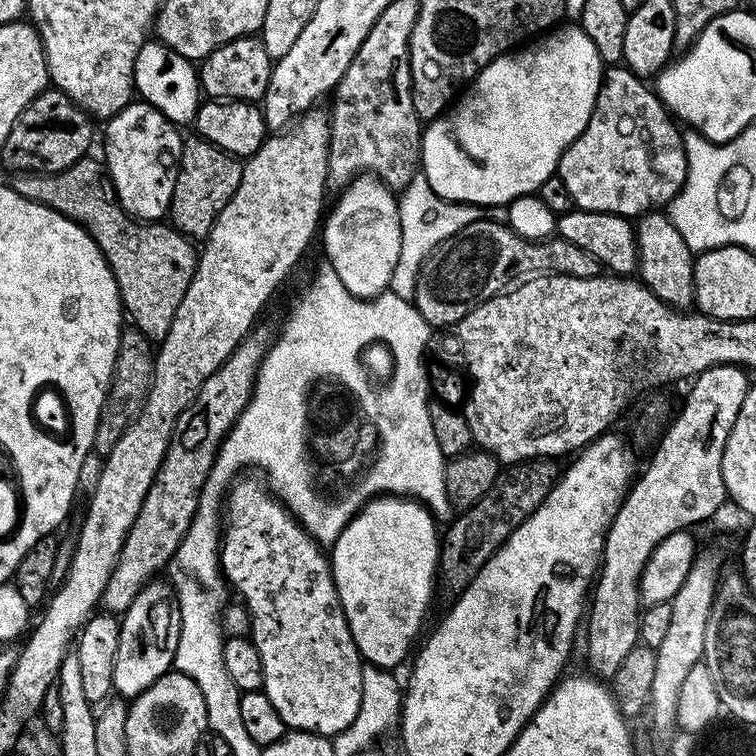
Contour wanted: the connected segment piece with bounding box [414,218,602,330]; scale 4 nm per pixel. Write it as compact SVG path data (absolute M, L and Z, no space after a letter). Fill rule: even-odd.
M481 218L455 232L449 240L442 241L424 259L416 279L414 303L428 325L443 330L482 302L500 295L517 278L528 278L533 274L594 278L601 272L602 265L593 256L586 254L586 250L578 250L578 246L570 242L559 238L539 242L528 240L520 237L507 223Z

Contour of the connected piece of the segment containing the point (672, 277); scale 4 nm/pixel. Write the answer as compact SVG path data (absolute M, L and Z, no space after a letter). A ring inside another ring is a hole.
M649 210L635 221L634 227L639 279L672 308L691 309L695 298L695 259L690 246L686 246L686 238L678 234L678 226L663 211Z

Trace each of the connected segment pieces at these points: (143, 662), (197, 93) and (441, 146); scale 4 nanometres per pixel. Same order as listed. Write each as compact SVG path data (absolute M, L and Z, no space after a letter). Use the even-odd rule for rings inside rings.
M153 579L130 602L128 609L119 617L118 654L114 658L114 678L112 686L117 697L131 698L142 694L154 681L162 678L176 663L178 638L180 637L180 607L174 595L171 583Z
M146 42L138 50L138 58L134 62L134 82L135 91L139 99L145 104L154 106L167 120L172 121L177 126L191 125L196 118L196 109L202 103L202 93L200 81L198 79L198 68L195 63L179 56L174 50L170 50L165 44L159 42Z
M579 26L564 27L490 62L463 89L447 115L436 117L423 129L420 168L434 194L453 204L471 204L487 210L491 204L507 206L519 196L531 196L551 176L553 179L560 156L582 134L594 110L602 79L602 61L598 50L594 50L594 42L586 38Z

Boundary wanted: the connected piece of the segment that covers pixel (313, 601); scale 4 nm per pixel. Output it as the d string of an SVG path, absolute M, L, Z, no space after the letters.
M248 474L248 476L243 480L243 478L237 479L235 483L231 485L230 491L226 496L226 523L222 528L222 547L220 550L220 571L224 574L224 579L227 581L229 585L232 584L236 587L236 592L239 599L242 601L244 607L248 609L248 612L251 616L251 633L250 638L254 642L254 646L258 650L258 654L262 658L262 674L264 675L264 687L263 692L267 694L270 698L271 704L274 705L274 710L278 710L278 718L282 718L282 722L284 723L285 729L295 730L297 732L313 732L314 734L318 734L319 736L333 737L338 735L342 730L346 730L346 726L350 726L350 722L354 722L354 717L358 714L358 706L362 706L362 670L365 666L365 661L362 659L361 654L359 652L358 646L355 645L354 638L351 636L350 626L347 624L346 614L343 613L343 608L339 602L338 590L335 589L335 583L332 581L332 565L330 563L329 557L326 555L325 549L321 547L319 543L314 539L313 533L309 531L305 525L301 524L300 521L292 514L291 511L273 493L270 491L269 485L265 483L263 479L255 480L255 475Z

